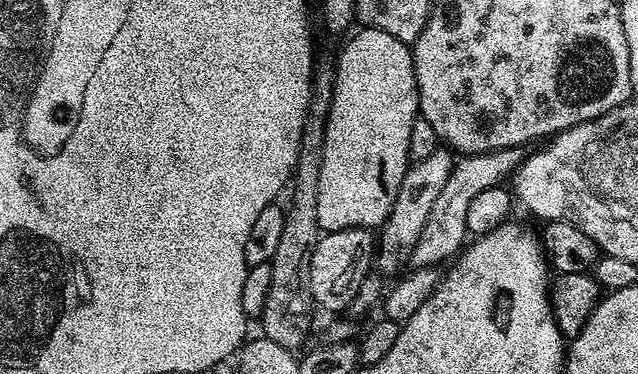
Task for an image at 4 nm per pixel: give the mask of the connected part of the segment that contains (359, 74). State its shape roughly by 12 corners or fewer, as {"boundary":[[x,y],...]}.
{"boundary":[[409,43],[335,59],[321,231],[383,227],[418,117]]}

